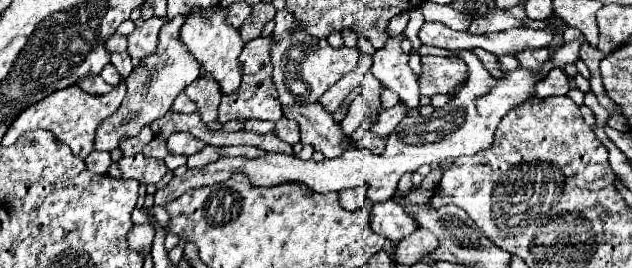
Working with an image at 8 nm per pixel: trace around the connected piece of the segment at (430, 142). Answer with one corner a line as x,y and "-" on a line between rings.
578,38
574,42
560,42
556,52
552,54
548,66
544,66
544,70
540,74
532,74
530,70
518,68
518,70
506,74
504,78
492,78
472,50
452,50
454,56
460,56
468,64
468,76
476,78
476,82
466,82
466,86
446,106
436,108
430,118
426,118
426,116
402,118
398,122
398,126
394,128
394,132
388,136
386,150
380,156
370,158
370,152
366,148
352,146
342,156
332,158
332,160
326,158
322,162
300,160
294,154
276,154
276,152
268,152
266,156
254,158
254,160
248,160
242,156
220,158
220,160
200,168
200,170
188,170
184,176
178,176
178,178
174,176
164,188
154,192
154,204
164,206
164,202
172,202
180,194
184,194
192,188
224,182
234,172
244,172
254,186
274,186
280,182
304,182
306,186
310,186
316,192
330,192
330,190
340,192
344,188
352,188
367,182
368,205
372,207
376,204
382,204
382,202
392,198
396,184
402,178
402,172
416,172
424,164
438,164
438,162
448,160
448,158
472,156
472,154
492,146
496,126
500,124
504,114
508,114
508,110
512,106
522,104
526,98
534,96
536,80
542,78
544,74
548,74
548,70
562,68
568,62
576,62
578,48
582,42
584,42
584,38

